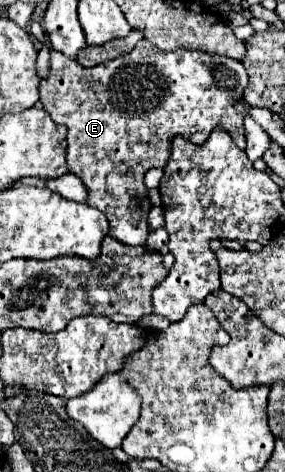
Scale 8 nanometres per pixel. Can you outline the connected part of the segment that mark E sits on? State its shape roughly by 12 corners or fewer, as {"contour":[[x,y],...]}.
{"contour":[[147,40],[51,50],[43,108],[109,236],[145,246],[143,176],[215,126],[245,148],[239,60]]}

